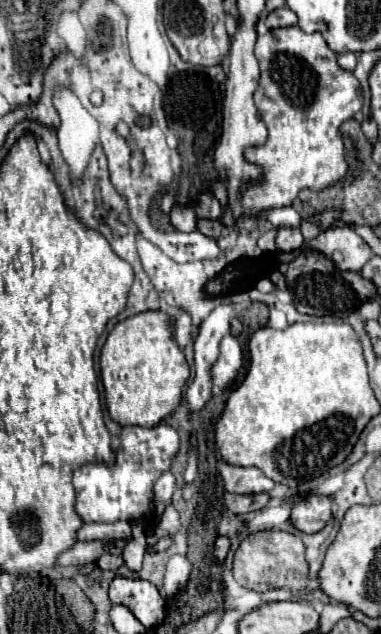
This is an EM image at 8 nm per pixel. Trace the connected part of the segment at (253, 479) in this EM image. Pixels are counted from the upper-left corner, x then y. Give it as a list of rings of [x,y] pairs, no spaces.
[[[218,459],[218,471],[222,475],[228,493],[240,493],[240,495],[262,493],[262,491],[270,493],[272,487],[276,485],[258,467],[236,467]]]

